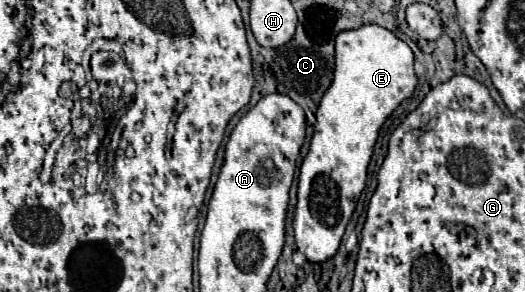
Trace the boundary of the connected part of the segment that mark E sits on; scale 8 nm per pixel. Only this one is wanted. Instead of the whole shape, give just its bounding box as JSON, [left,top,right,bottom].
[294,24,418,262]

